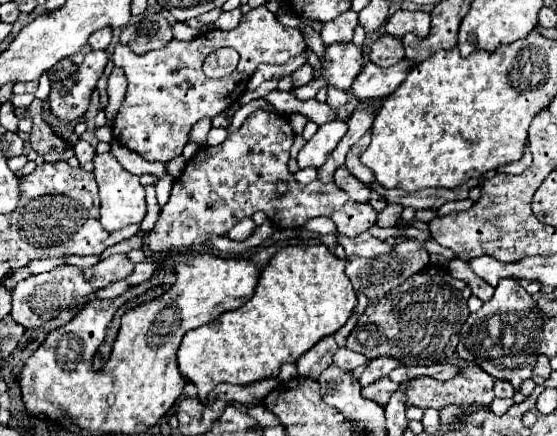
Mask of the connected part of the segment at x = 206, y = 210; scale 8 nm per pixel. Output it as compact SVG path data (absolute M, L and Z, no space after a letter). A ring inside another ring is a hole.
M249 115L245 123L241 125L239 131L231 133L225 143L219 147L201 147L185 165L181 177L173 183L171 197L167 205L161 209L159 219L149 233L149 249L157 253L173 253L173 251L185 251L193 249L197 245L203 245L211 235L227 235L227 231L241 219L251 217L257 211L263 211L277 229L293 229L305 225L313 217L329 217L337 225L337 231L347 237L357 237L365 233L369 227L375 225L377 213L369 203L357 203L351 201L351 197L339 189L334 182L323 183L315 181L301 185L293 179L293 175L287 171L287 161L289 161L289 151L293 145L293 131L287 121L287 117L279 115ZM277 181L287 183L287 193L279 195L277 191Z

